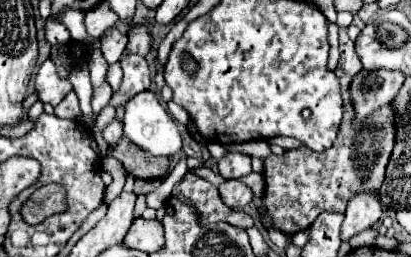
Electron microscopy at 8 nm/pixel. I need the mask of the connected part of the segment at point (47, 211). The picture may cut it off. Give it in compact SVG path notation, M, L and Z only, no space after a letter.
M48 184L32 194L23 204L21 214L30 225L41 223L45 218L67 209L65 189L61 184Z

